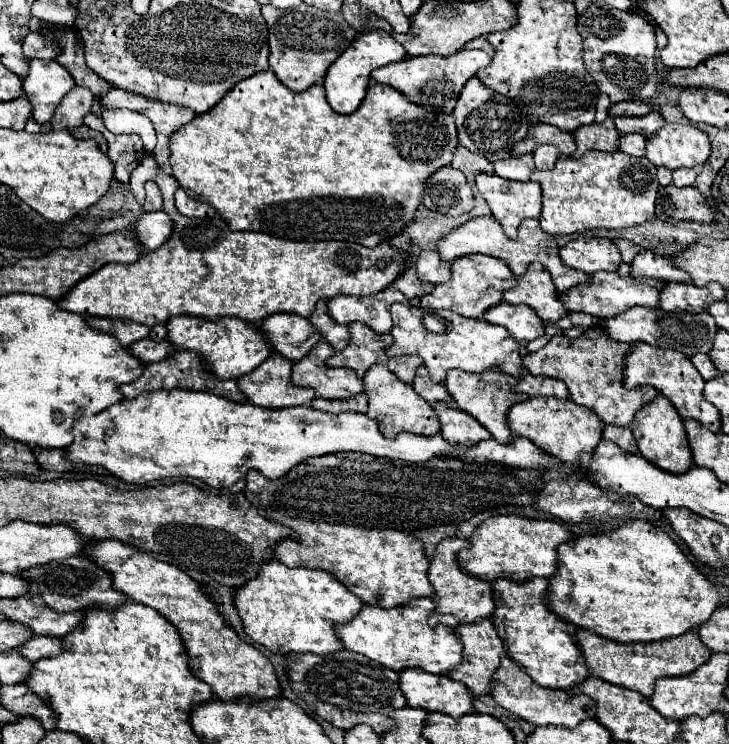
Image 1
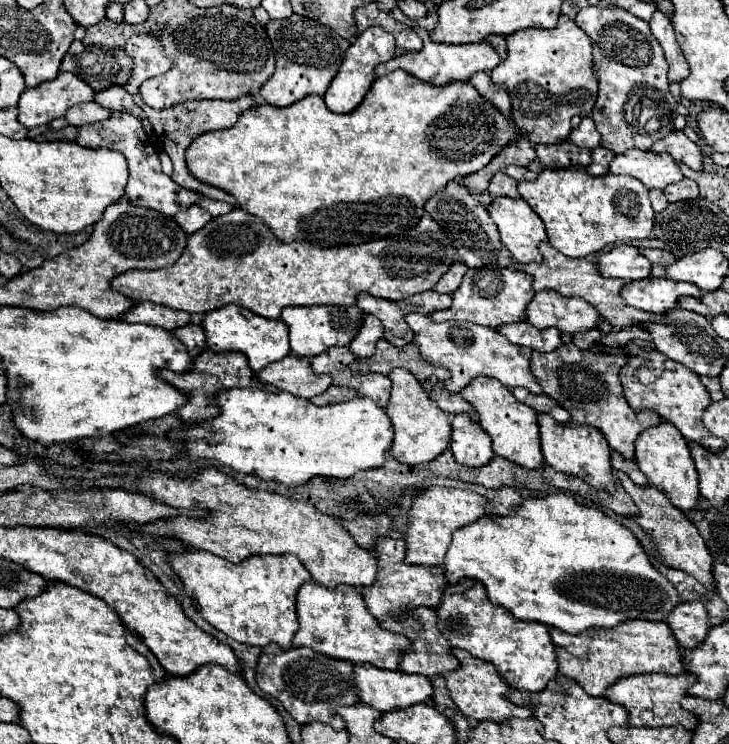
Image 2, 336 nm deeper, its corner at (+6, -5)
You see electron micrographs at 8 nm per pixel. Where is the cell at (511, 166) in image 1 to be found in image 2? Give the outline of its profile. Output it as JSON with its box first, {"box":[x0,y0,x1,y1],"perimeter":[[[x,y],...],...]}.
{"box":[488,172,518,198],"perimeter":[[[498,172],[488,186],[488,194],[490,198],[498,198],[498,196],[508,196],[508,198],[518,198],[518,190],[516,190],[516,180],[512,180],[510,176],[506,176],[504,172]]]}

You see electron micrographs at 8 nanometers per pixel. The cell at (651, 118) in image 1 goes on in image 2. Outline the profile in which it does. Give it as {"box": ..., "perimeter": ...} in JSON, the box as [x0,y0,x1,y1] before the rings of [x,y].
{"box":[654,132,702,172],"perimeter":[[[670,132],[654,144],[654,152],[668,152],[676,162],[684,162],[696,172],[702,170],[702,152],[684,132]]]}

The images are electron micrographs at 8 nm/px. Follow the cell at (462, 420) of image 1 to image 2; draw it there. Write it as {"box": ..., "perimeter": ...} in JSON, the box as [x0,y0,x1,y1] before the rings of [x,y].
{"box":[450,414,494,468],"perimeter":[[[456,414],[452,418],[450,448],[456,462],[470,468],[486,466],[494,458],[494,452],[490,448],[490,436],[468,414]]]}

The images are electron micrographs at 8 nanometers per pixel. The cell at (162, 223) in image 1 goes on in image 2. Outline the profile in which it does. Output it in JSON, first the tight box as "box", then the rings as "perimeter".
{"box":[174,206,212,234],"perimeter":[[[190,206],[188,210],[178,212],[178,214],[174,216],[174,220],[176,220],[188,234],[194,234],[196,230],[204,228],[206,222],[212,220],[212,216],[210,216],[204,208],[200,208],[200,206]]]}

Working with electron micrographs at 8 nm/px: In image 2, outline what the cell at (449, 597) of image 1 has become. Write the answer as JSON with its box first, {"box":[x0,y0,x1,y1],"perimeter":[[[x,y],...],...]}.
{"box":[360,536,446,620],"perimeter":[[[382,536],[376,540],[372,554],[378,560],[378,572],[374,584],[360,590],[370,614],[376,620],[396,618],[406,614],[416,606],[430,606],[436,608],[442,596],[442,588],[446,588],[446,578],[440,566],[410,566],[404,562],[404,542],[400,538]]]}

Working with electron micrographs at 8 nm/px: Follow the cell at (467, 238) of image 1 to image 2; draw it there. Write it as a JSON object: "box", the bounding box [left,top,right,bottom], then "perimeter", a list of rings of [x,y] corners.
{"box":[514,244,668,328],"perimeter":[[[542,244],[540,252],[544,256],[542,264],[530,264],[530,266],[522,266],[522,264],[514,264],[514,268],[518,270],[526,270],[532,274],[534,278],[534,290],[554,290],[566,298],[578,296],[590,304],[594,304],[598,308],[598,312],[604,316],[604,320],[608,320],[614,328],[628,328],[628,326],[640,326],[640,324],[648,324],[648,322],[668,322],[666,316],[662,314],[650,314],[650,312],[642,312],[636,310],[632,306],[628,306],[622,296],[620,290],[624,288],[622,280],[614,280],[614,278],[602,278],[598,266],[588,260],[588,258],[566,258],[562,252],[554,250],[550,244]]]}

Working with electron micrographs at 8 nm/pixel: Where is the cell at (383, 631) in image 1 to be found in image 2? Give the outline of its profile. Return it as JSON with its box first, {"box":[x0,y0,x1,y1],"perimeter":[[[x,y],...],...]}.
{"box":[292,580,408,670],"perimeter":[[[314,580],[304,582],[296,594],[296,612],[300,630],[296,632],[292,646],[308,646],[314,652],[326,654],[338,660],[350,660],[352,664],[368,662],[378,668],[396,670],[400,654],[408,650],[408,640],[400,634],[392,634],[380,628],[378,620],[368,612],[360,590],[354,586],[334,586],[326,588]]]}

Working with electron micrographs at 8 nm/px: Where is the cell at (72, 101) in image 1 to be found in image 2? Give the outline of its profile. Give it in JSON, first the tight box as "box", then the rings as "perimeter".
{"box":[66,102,110,126],"perimeter":[[[96,102],[90,104],[82,104],[82,106],[74,106],[66,112],[66,120],[72,126],[84,126],[84,124],[94,124],[100,120],[108,120],[110,118],[110,110],[98,106]]]}

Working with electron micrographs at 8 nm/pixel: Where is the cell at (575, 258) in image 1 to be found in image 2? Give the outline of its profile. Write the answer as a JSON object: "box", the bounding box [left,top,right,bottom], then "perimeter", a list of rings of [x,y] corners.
{"box":[598,244,652,282],"perimeter":[[[620,244],[598,258],[598,268],[606,278],[622,278],[626,282],[632,282],[648,278],[652,264],[646,256],[638,252],[638,248],[630,244]]]}

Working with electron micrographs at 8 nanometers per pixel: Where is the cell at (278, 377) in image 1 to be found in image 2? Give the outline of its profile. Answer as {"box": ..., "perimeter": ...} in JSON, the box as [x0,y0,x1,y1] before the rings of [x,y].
{"box":[258,354,332,398],"perimeter":[[[290,354],[258,372],[258,380],[272,384],[278,390],[286,390],[298,398],[314,398],[332,384],[332,376],[314,374],[310,358]]]}

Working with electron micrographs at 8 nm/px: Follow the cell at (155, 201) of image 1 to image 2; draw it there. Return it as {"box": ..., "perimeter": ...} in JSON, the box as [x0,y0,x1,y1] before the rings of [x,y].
{"box":[76,112,198,216],"perimeter":[[[128,112],[122,114],[112,114],[106,122],[98,122],[98,124],[86,124],[82,128],[78,128],[78,136],[76,142],[80,146],[90,146],[90,148],[110,148],[110,150],[118,150],[124,154],[124,158],[128,160],[128,168],[130,168],[130,178],[126,184],[126,196],[132,204],[138,206],[146,206],[152,210],[158,210],[166,216],[174,216],[180,210],[186,210],[192,204],[198,204],[198,196],[192,190],[186,190],[182,186],[178,186],[176,182],[172,182],[170,176],[166,176],[160,168],[160,160],[156,150],[150,146],[148,136],[140,124],[140,120]]]}

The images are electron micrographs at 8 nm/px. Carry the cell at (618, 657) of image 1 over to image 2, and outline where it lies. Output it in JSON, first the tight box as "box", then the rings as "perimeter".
{"box":[550,620,684,696],"perimeter":[[[630,620],[620,622],[610,630],[590,628],[582,634],[566,634],[558,628],[552,628],[550,638],[556,648],[558,672],[572,678],[590,696],[602,696],[614,680],[624,676],[644,672],[664,672],[678,676],[684,672],[680,648],[666,622]]]}

